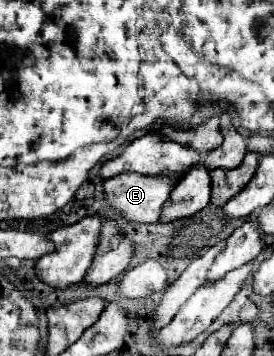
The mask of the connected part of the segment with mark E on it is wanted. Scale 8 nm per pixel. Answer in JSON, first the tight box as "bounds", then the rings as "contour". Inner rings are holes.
{"bounds":[104,173,176,223],"contour":[[[120,173],[104,181],[106,199],[116,211],[120,211],[132,223],[156,223],[162,215],[164,203],[170,199],[176,181],[166,175],[140,175],[140,173]]]}

